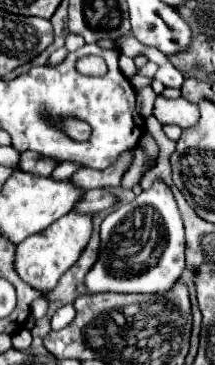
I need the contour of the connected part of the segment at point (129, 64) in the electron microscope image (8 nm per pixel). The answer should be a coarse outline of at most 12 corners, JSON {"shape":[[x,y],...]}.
{"shape":[[120,54],[118,64],[128,78],[137,73],[134,60]]}

